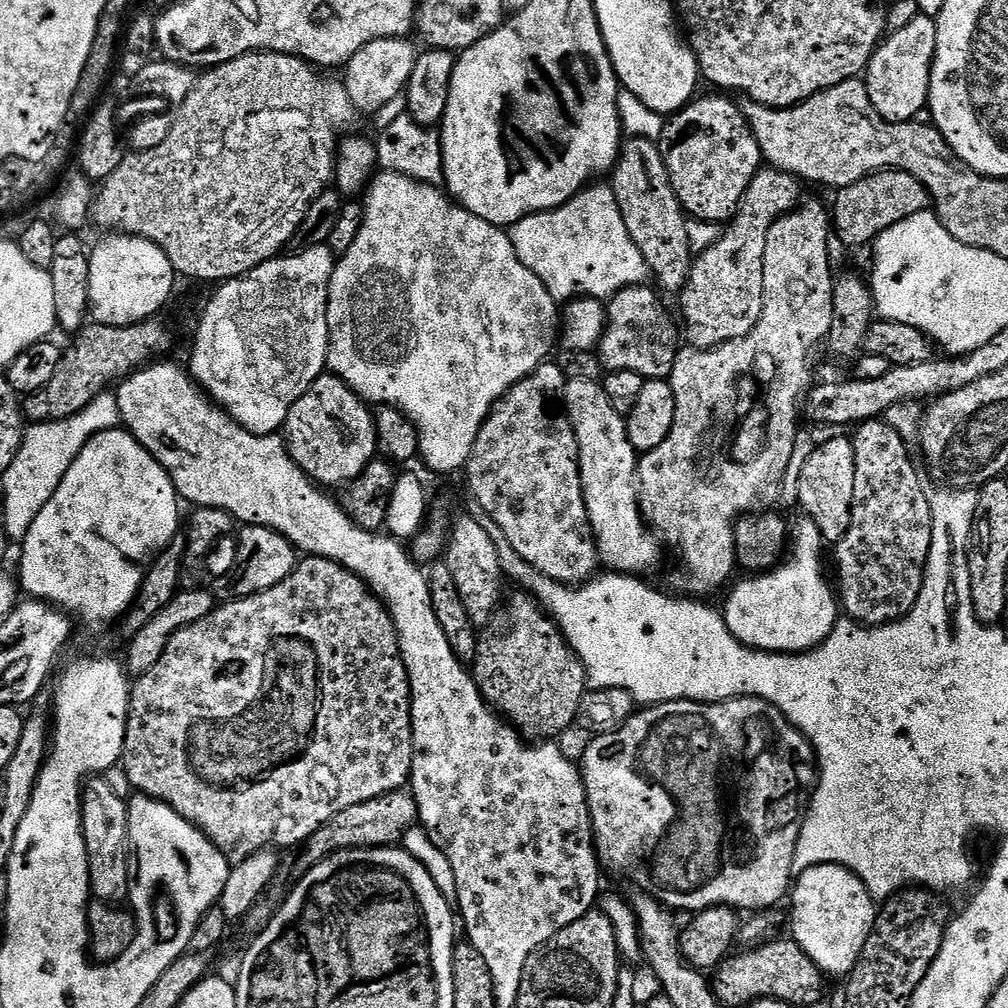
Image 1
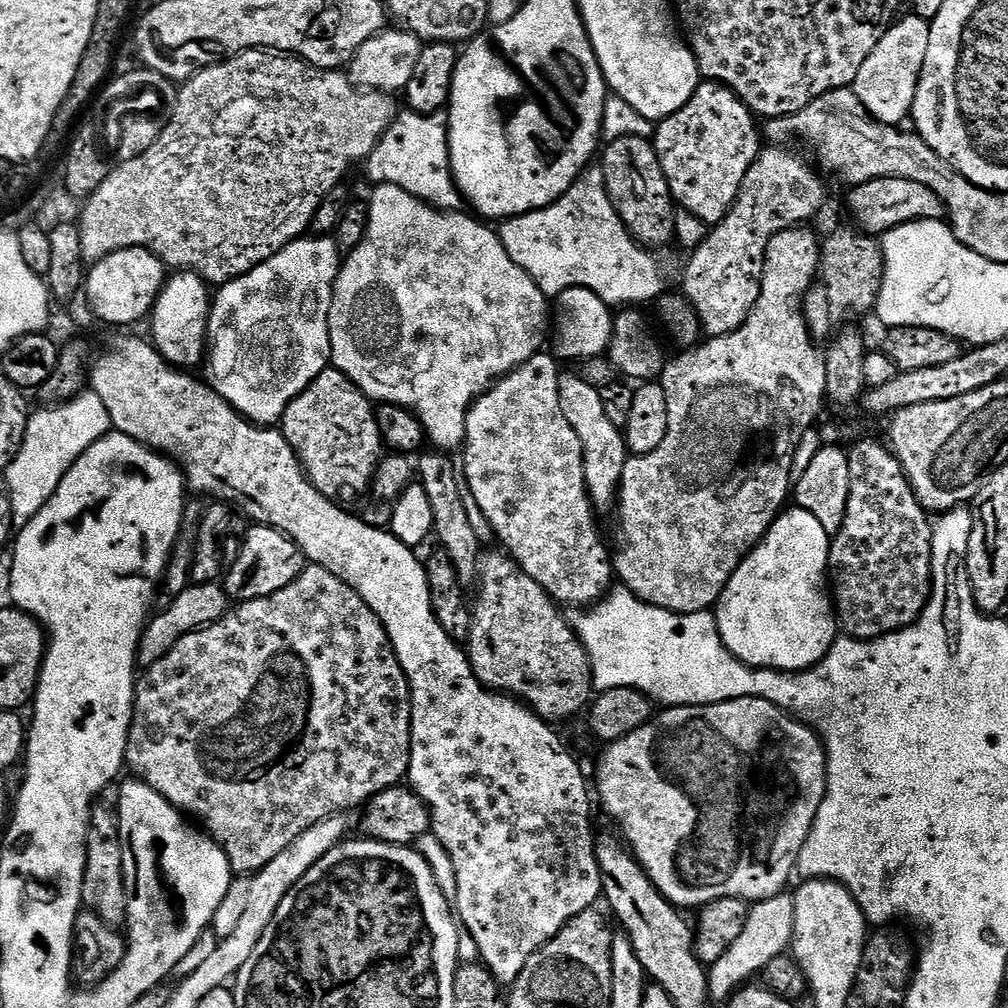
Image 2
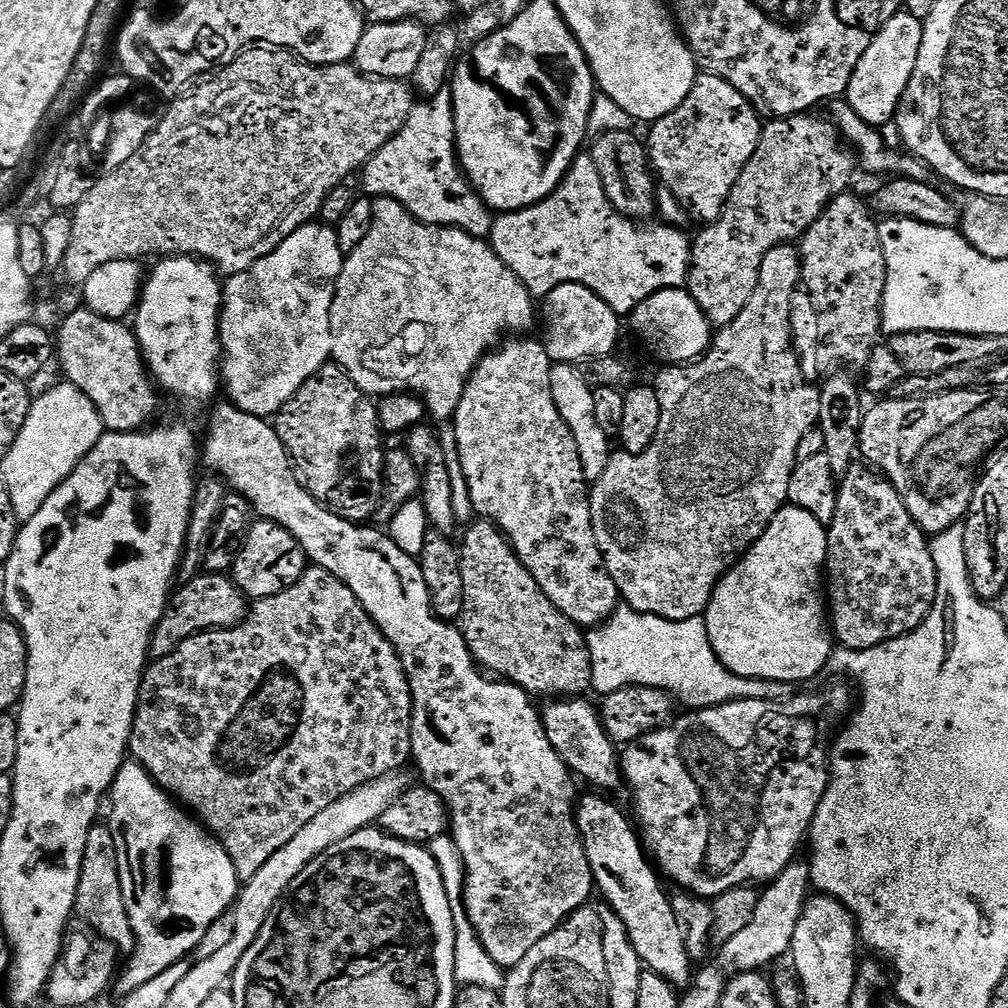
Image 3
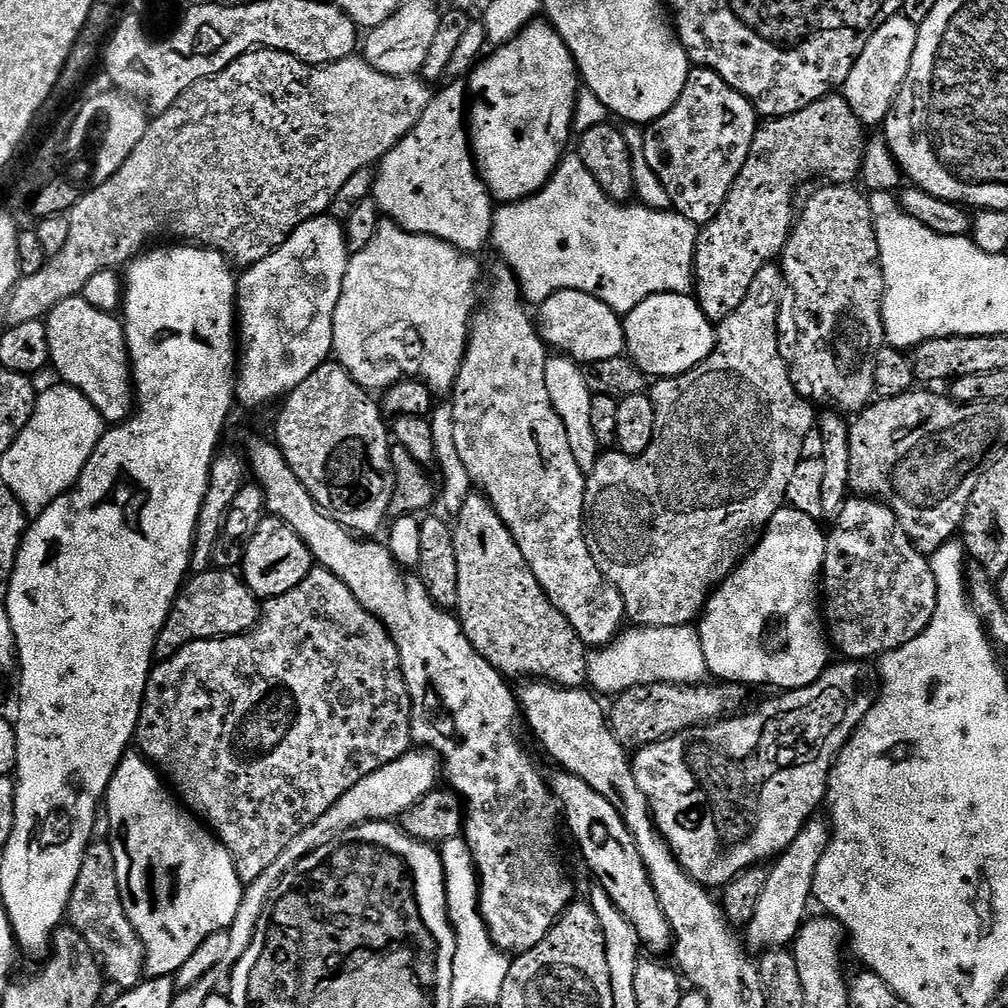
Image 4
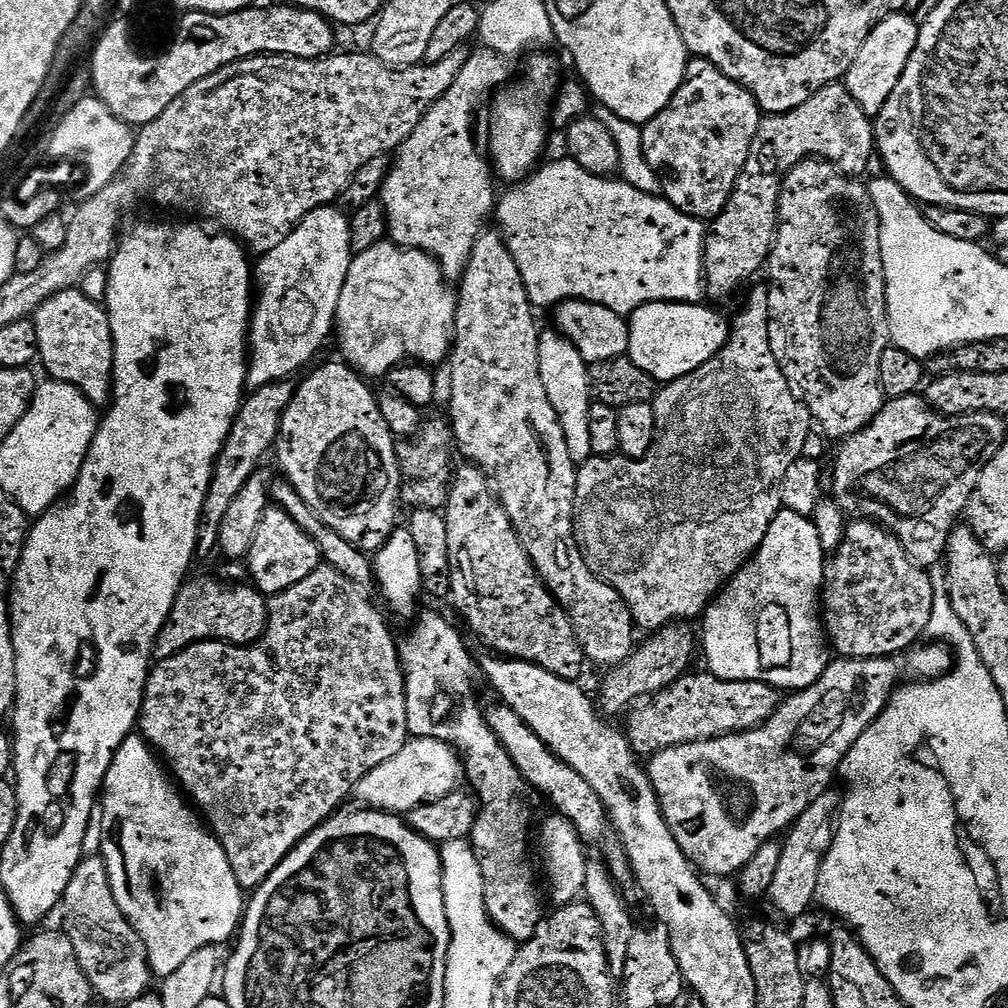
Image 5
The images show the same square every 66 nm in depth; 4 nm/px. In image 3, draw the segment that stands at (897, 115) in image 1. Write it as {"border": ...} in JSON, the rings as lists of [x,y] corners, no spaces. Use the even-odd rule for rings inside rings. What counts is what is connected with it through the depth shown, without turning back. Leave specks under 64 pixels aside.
{"border":[[[907,10],[897,12],[890,22],[880,27],[866,54],[862,54],[862,62],[858,62],[846,93],[846,102],[858,114],[858,118],[873,126],[891,125],[895,121],[900,100],[906,94],[906,86],[910,86],[910,78],[918,62],[923,33],[922,21],[914,18]]]}

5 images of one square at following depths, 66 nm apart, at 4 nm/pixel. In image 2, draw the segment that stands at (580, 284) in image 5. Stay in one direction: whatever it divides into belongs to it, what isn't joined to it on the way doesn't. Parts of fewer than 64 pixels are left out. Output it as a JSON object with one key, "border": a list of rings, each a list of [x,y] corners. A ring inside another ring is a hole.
{"border":[[[589,167],[554,203],[521,216],[510,216],[499,225],[498,231],[502,246],[506,246],[506,254],[510,254],[510,258],[534,278],[538,290],[549,298],[557,298],[568,288],[584,287],[609,306],[644,306],[642,304],[647,300],[655,301],[665,295],[664,272],[659,262],[648,253],[649,249],[637,243],[628,232],[624,219],[610,202],[604,188],[603,167]]]}

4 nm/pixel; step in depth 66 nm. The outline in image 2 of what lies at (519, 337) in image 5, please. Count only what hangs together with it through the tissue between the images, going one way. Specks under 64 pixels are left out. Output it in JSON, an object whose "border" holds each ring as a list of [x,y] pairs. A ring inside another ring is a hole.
{"border":[[[537,354],[530,357],[522,366],[518,366],[507,376],[501,376],[487,392],[481,394],[477,400],[472,401],[472,408],[468,411],[466,418],[466,434],[462,445],[462,457],[465,464],[466,479],[469,482],[470,491],[474,494],[474,499],[478,502],[478,507],[485,514],[492,527],[495,539],[500,539],[503,551],[515,560],[521,572],[525,572],[538,586],[542,586],[556,601],[557,605],[564,604],[584,604],[580,606],[591,606],[597,600],[604,599],[606,593],[614,584],[614,560],[608,556],[608,548],[600,541],[600,532],[596,529],[596,520],[592,517],[594,505],[588,498],[588,487],[584,477],[584,447],[574,434],[574,426],[566,422],[566,414],[562,414],[562,402],[560,401],[560,377],[562,375],[561,365],[556,356],[552,354]]]}

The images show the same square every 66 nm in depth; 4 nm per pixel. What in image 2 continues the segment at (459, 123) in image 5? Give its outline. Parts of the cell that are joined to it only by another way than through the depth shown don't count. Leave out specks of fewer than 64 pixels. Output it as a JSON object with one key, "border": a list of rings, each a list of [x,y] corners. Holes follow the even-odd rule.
{"border":[[[411,110],[401,111],[386,134],[382,134],[378,146],[363,161],[363,168],[373,185],[398,186],[406,194],[445,212],[455,212],[461,207],[460,188],[452,174],[448,153],[448,117],[444,112],[423,116]]]}

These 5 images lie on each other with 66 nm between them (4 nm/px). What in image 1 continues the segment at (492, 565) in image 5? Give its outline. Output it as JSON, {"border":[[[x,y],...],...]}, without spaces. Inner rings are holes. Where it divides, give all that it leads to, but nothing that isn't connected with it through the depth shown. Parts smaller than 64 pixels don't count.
{"border":[[[524,595],[516,596],[509,602],[501,624],[494,625],[485,636],[483,633],[479,637],[476,658],[470,671],[481,696],[525,740],[548,742],[556,738],[559,732],[566,731],[575,722],[576,715],[581,715],[589,682],[583,664],[561,639],[560,629],[531,595]]]}

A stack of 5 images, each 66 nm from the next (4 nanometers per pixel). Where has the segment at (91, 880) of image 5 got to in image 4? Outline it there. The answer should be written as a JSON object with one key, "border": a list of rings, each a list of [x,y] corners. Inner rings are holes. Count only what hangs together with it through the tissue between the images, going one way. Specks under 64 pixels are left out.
{"border":[[[97,839],[84,849],[84,857],[74,882],[72,897],[68,903],[66,920],[71,927],[86,938],[90,950],[99,958],[100,967],[107,979],[117,984],[120,990],[127,990],[145,979],[144,943],[136,927],[126,918],[122,898],[118,890],[118,870],[114,866],[114,850],[107,839]]]}

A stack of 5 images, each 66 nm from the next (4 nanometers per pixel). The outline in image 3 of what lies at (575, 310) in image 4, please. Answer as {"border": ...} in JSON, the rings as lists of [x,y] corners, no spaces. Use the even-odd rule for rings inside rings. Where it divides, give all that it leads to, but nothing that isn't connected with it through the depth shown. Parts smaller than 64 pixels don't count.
{"border":[[[563,283],[543,299],[540,320],[544,322],[544,349],[555,364],[577,365],[592,357],[611,355],[620,336],[620,317],[613,308],[580,283]]]}

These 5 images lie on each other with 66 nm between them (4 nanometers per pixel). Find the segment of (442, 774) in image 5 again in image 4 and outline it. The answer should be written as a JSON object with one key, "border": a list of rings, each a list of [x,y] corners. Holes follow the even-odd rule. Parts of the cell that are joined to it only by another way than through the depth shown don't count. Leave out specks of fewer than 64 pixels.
{"border":[[[410,750],[405,756],[400,756],[394,762],[374,770],[374,774],[366,774],[366,778],[362,778],[362,782],[358,782],[358,786],[350,786],[350,790],[346,790],[346,794],[342,794],[342,798],[338,798],[338,802],[334,802],[334,806],[330,806],[330,810],[326,810],[326,814],[322,814],[322,818],[318,818],[318,822],[314,822],[309,828],[302,830],[302,834],[298,834],[298,838],[294,838],[294,842],[290,842],[290,846],[286,846],[286,850],[282,850],[282,854],[274,860],[273,865],[266,868],[261,877],[245,885],[242,902],[239,903],[234,922],[228,929],[230,934],[229,949],[223,958],[221,967],[230,970],[241,960],[242,954],[246,952],[250,942],[253,941],[253,934],[256,933],[257,924],[264,916],[272,893],[286,873],[295,869],[299,860],[306,858],[315,848],[321,848],[333,836],[356,828],[360,824],[368,824],[372,820],[395,821],[406,810],[410,810],[410,806],[414,806],[414,802],[418,802],[426,794],[430,794],[437,787],[436,779],[439,781],[441,776],[441,761],[431,751]]]}

